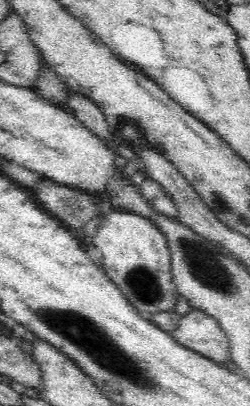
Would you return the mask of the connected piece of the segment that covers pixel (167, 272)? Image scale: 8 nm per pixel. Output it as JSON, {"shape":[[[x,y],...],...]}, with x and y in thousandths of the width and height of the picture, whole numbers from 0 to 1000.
{"shape":[[[452,512],[440,527],[404,537],[388,569],[372,589],[360,591],[380,611],[404,616],[412,626],[404,658],[428,672],[428,680],[480,707],[516,746],[552,764],[572,783],[600,788],[612,773],[628,773],[628,768],[696,764],[716,724],[688,687],[680,616],[648,571],[612,547],[552,527]]]}

